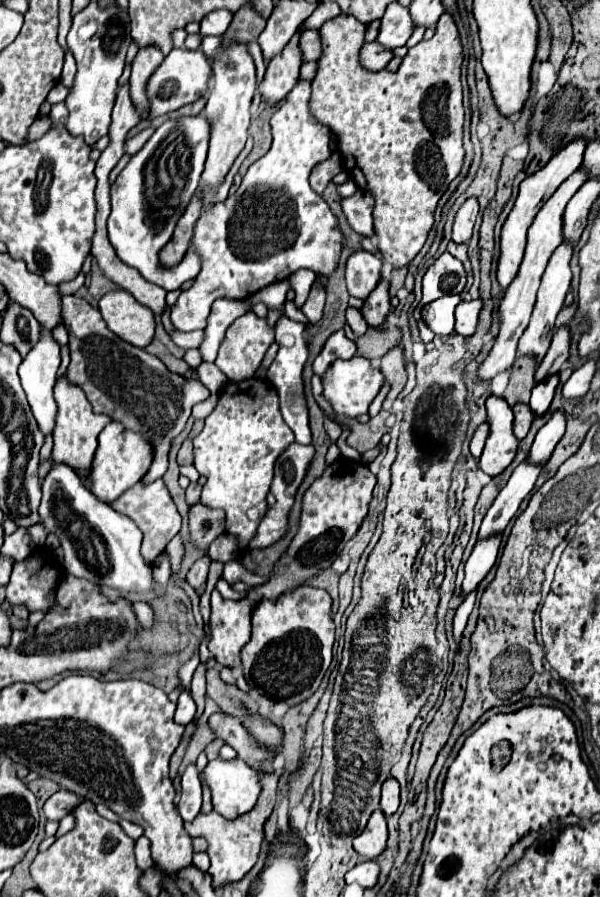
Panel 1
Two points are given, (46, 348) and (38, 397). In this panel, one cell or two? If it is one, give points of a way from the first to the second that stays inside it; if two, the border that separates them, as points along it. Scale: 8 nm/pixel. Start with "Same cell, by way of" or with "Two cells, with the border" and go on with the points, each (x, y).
Same cell, by way of (36, 371)

